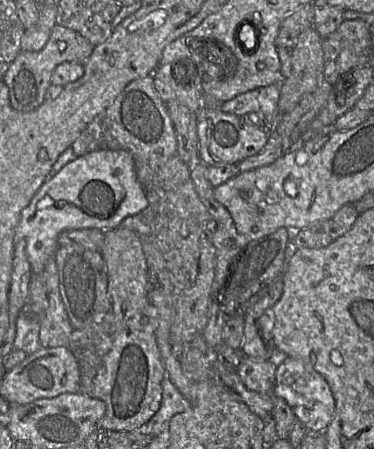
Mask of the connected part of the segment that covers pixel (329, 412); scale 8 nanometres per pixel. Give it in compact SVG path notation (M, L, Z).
M277 355L276 378L272 394L288 404L307 431L324 432L333 418L335 402L328 383L309 364L299 359Z

